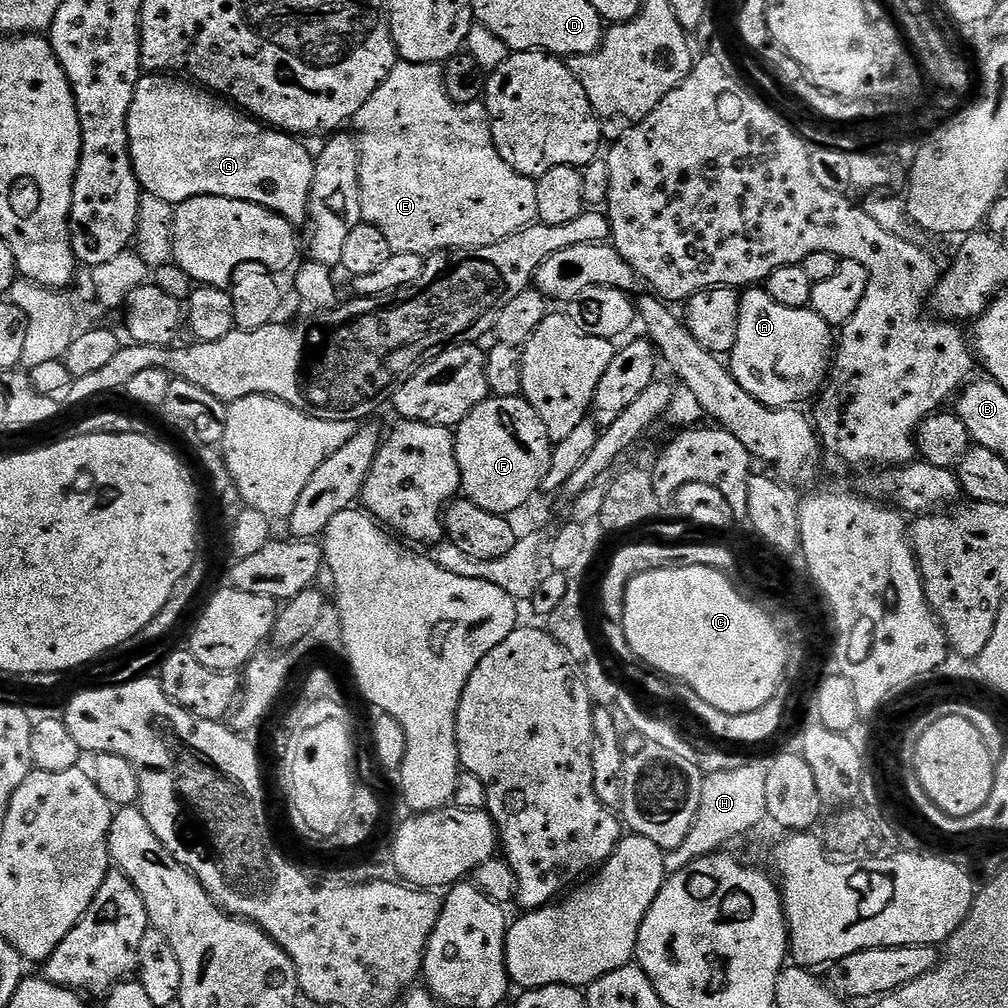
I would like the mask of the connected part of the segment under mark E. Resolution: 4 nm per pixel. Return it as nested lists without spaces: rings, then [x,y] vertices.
[[[397,62],[390,70],[386,82],[370,94],[366,106],[358,110],[354,118],[356,132],[354,139],[360,151],[360,219],[365,224],[374,226],[386,234],[386,242],[390,242],[393,252],[409,252],[415,256],[429,257],[433,254],[455,250],[457,248],[481,248],[494,246],[494,242],[502,242],[502,238],[510,238],[510,234],[520,232],[529,224],[537,223],[538,194],[536,180],[530,176],[518,174],[498,154],[492,137],[492,124],[488,121],[488,109],[483,103],[456,104],[444,89],[444,69],[438,64],[406,64]]]

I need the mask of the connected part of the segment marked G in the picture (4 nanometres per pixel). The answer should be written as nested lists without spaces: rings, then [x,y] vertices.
[[[172,74],[141,75],[140,81],[136,83],[134,98],[130,102],[130,114],[128,115],[128,149],[132,155],[132,165],[136,171],[136,177],[140,183],[140,187],[147,195],[153,196],[154,198],[162,198],[167,204],[173,206],[186,202],[190,198],[198,198],[199,196],[221,196],[222,198],[234,198],[242,202],[254,202],[266,210],[277,212],[279,216],[286,218],[294,225],[307,225],[308,199],[310,198],[310,188],[314,182],[316,162],[313,153],[308,153],[300,144],[303,143],[297,137],[265,126],[261,121],[233,106],[227,99],[221,98],[205,90],[203,87],[189,82],[187,79],[177,78]]]

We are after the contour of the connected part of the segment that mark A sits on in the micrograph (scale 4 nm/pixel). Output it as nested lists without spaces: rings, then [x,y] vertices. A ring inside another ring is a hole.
[[[764,286],[745,288],[740,297],[738,338],[730,353],[732,377],[740,383],[742,390],[771,408],[803,405],[803,400],[811,401],[827,381],[830,357],[834,352],[834,336],[828,332],[831,332],[830,325],[812,311],[811,307],[782,306],[782,302],[774,302],[774,298],[770,298],[767,287]]]

